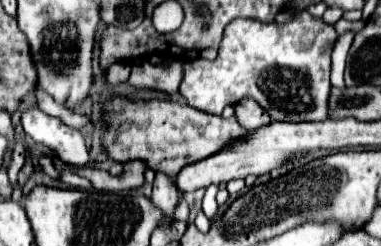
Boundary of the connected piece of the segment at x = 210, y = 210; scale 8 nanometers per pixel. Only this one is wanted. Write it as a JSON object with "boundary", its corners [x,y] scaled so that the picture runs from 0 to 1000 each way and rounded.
{"boundary":[[[551,752],[541,760],[541,785],[535,785],[535,809],[530,809],[530,841],[535,841],[535,866],[556,890],[567,874],[567,785],[572,785],[572,760],[567,752]]]}

